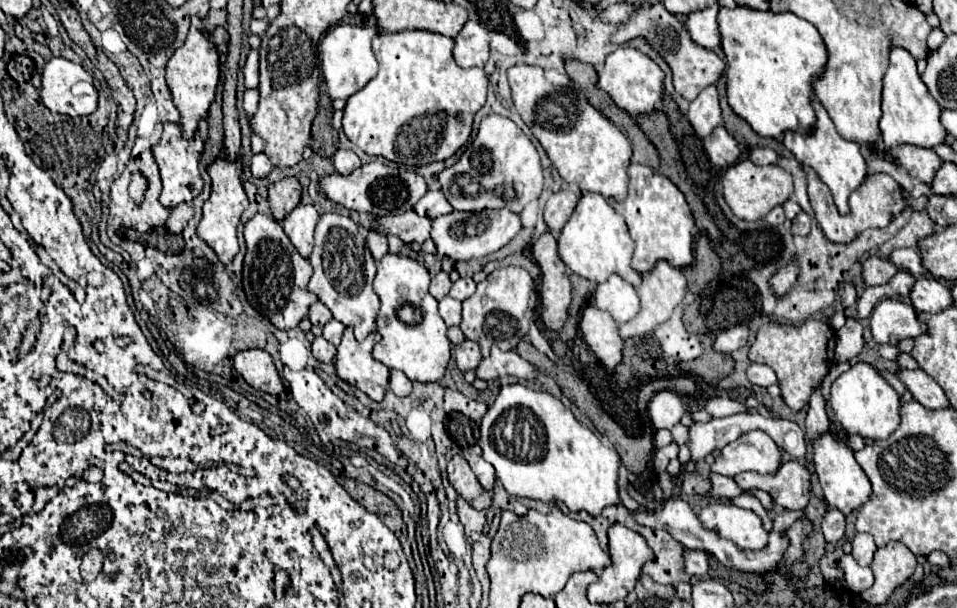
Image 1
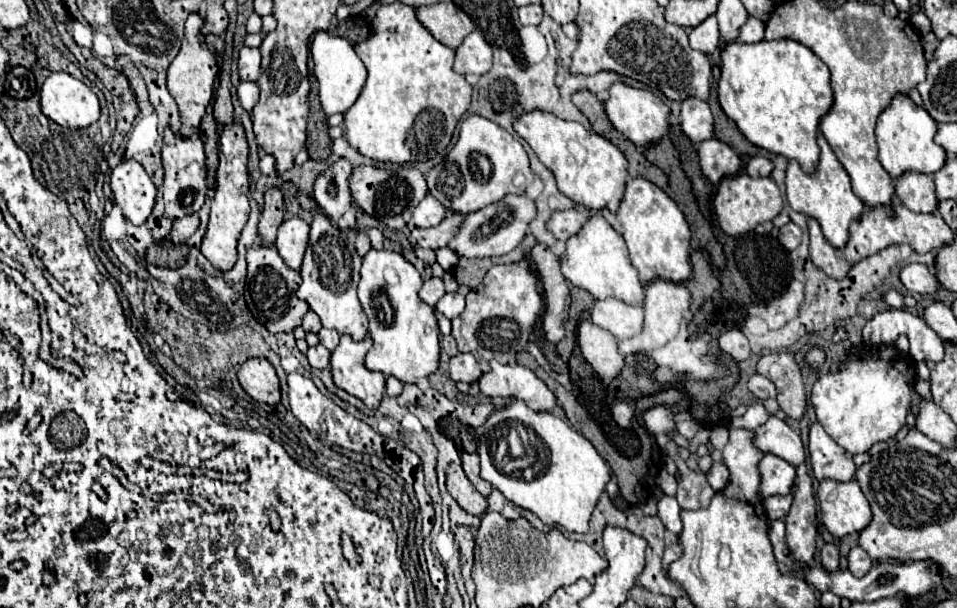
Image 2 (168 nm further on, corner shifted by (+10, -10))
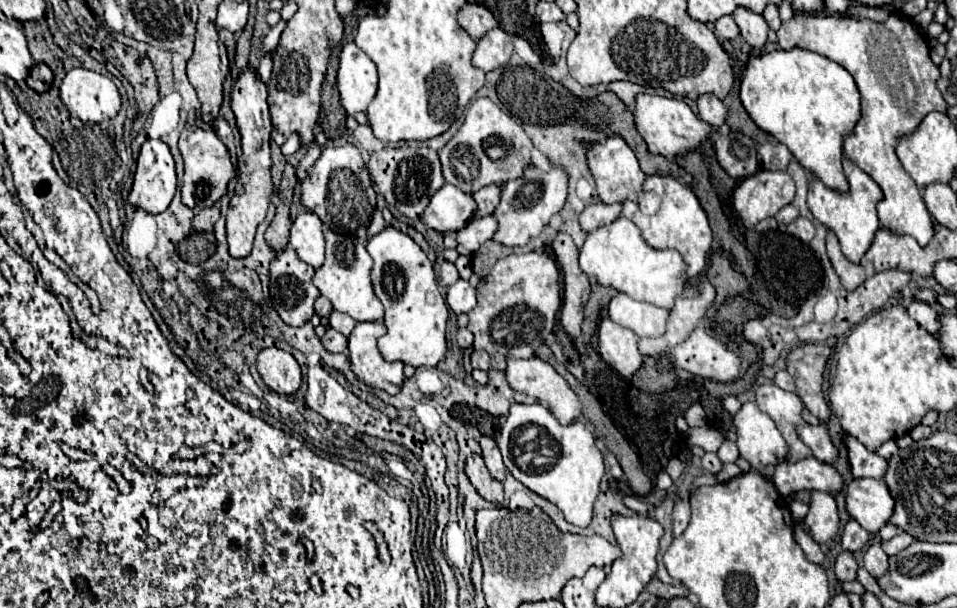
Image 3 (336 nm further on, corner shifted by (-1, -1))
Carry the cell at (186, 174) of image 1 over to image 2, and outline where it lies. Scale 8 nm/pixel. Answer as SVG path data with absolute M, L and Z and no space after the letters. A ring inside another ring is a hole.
M165 129L163 137L163 201L165 201L165 215L169 219L193 215L199 211L199 207L205 201L205 153L203 153L203 143L199 137L177 137L171 133L171 129Z

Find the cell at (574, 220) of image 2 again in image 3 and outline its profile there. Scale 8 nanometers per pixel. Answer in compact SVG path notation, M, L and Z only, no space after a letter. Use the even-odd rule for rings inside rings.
M604 202L592 204L580 214L580 226L582 230L592 232L600 226L614 222L620 216L620 212L622 212L622 204L604 204Z

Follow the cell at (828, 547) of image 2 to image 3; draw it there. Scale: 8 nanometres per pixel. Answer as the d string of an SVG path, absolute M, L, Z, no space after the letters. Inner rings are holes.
M842 552L838 558L836 558L836 578L838 582L854 582L856 580L856 570L858 570L858 564L852 556L852 552Z

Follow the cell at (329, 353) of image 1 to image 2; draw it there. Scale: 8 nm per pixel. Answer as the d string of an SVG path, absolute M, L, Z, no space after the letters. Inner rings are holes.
M321 343L315 347L309 347L309 351L307 351L307 361L315 369L325 369L329 365L329 357L331 357L331 353Z

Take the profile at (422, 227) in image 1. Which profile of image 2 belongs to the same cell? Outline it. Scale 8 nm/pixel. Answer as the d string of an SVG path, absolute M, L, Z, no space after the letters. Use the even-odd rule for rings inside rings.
M449 213L443 223L439 223L437 227L431 229L411 229L409 233L409 243L413 247L429 247L429 249L441 249L447 245L447 241L455 235L455 231L459 229L463 221L463 215L457 213Z

